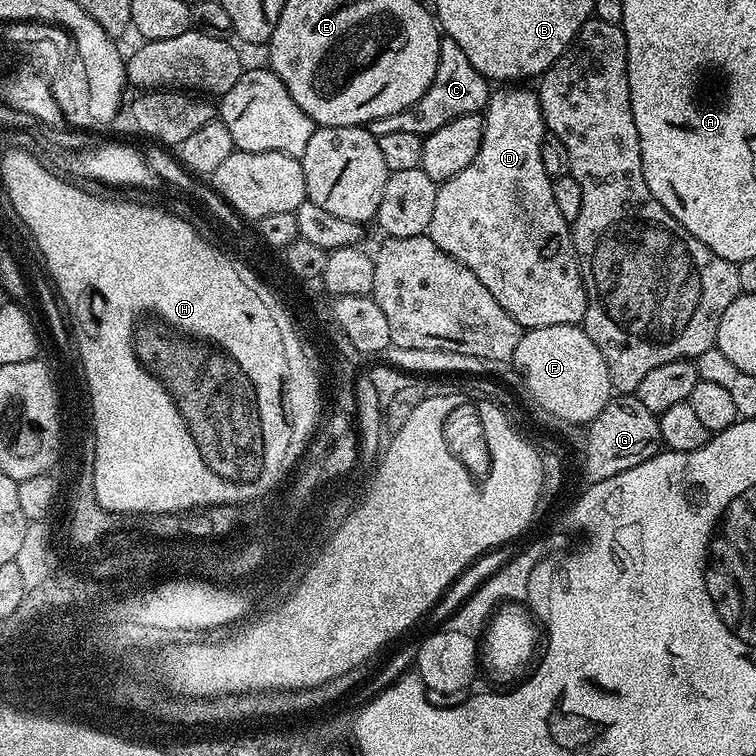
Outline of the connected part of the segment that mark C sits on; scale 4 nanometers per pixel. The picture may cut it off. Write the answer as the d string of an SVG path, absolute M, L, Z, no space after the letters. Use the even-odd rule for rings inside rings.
M444 38L440 41L438 70L426 94L422 94L422 98L418 98L414 106L406 110L398 110L398 114L386 114L386 118L374 118L366 127L371 136L375 137L401 130L426 137L434 134L434 130L439 130L441 126L446 126L446 122L454 122L454 118L462 118L466 114L475 112L483 113L488 106L489 95L489 81L485 80L482 74L478 74L474 66L470 66L470 58L466 58L458 42Z

